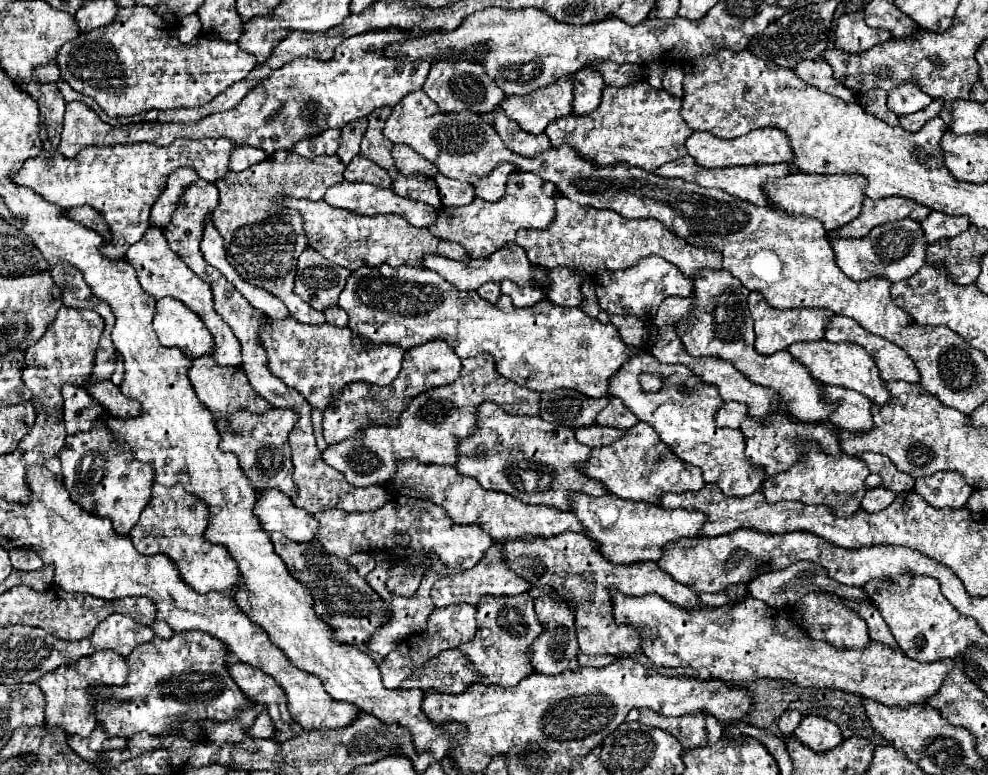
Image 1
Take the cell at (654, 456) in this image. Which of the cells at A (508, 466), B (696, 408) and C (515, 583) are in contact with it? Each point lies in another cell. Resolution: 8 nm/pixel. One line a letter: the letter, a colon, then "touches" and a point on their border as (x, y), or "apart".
A: touches (594, 479)
B: touches (674, 451)
C: apart

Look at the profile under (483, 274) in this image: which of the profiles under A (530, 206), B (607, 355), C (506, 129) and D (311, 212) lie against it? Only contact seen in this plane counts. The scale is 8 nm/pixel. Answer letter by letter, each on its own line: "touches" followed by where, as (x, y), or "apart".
A: touches (493, 252)
B: touches (448, 281)
C: apart
D: touches (444, 256)

